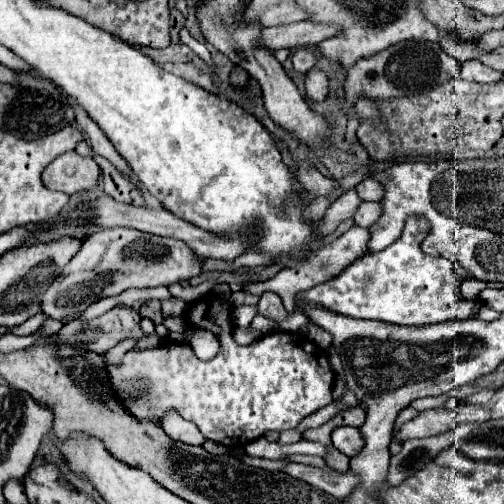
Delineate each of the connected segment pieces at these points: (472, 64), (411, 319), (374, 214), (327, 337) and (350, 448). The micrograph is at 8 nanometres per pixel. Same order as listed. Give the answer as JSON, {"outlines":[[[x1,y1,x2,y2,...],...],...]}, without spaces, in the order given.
{"outlines":[[[468,60,462,64,462,78,472,82,498,82,502,72,492,70,490,66,482,64,480,60]],[[408,216,402,236,380,252,368,252,336,278,300,292,298,308,320,306,342,316,368,318,394,322,400,326,424,326,444,320,466,320,476,316,476,304,460,298,460,282,468,278,468,272,456,268,444,258,432,258,420,250,420,242,430,232,430,224,424,216]],[[362,202,358,208,356,208,356,214,354,214,354,222,362,228,368,228,376,218,380,216,380,204,378,202]],[[312,324,312,326,308,328,308,336,310,336,312,342,318,344,318,348,324,348,324,350,326,350,326,348,332,344,332,334,326,332,324,328,316,326,316,324]],[[338,426,332,432,332,444,346,456,356,456,364,448,364,438,360,434,360,428]]]}

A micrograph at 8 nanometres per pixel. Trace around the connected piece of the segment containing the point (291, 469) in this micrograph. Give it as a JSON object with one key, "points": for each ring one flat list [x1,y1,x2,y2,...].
{"points":[[286,464,282,468,288,476,308,482,314,488,320,488,336,498,346,498,360,484,360,478,354,472,336,472,332,468,316,468,306,464]]}

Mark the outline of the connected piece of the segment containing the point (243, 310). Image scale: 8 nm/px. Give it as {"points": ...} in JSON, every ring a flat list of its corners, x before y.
{"points":[[238,306,234,308,234,324,238,328,246,328,256,314,258,314,256,306]]}

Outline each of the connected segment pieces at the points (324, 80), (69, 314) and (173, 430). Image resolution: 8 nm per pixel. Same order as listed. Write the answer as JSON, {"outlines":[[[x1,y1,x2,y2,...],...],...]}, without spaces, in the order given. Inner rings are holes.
{"outlines":[[[318,68,306,72,304,84,306,84,306,98,312,102,322,102,330,94,330,78,326,72]],[[104,228,94,232,60,276,52,280,40,300,40,308,46,316,56,320,74,318,96,300,118,296,128,288,156,288,190,280,202,272,202,262,204,258,196,258,182,240,136,232,132,228]],[[168,412,162,420,162,430,176,442,184,442,184,444,192,444,192,446,202,446,204,444,204,436,200,434,200,430,196,428,196,424,180,418,176,412]]]}

